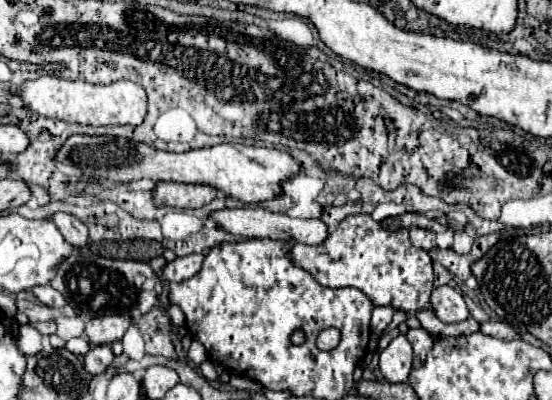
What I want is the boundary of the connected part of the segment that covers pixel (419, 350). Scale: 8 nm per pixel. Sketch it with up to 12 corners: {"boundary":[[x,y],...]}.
{"boundary":[[410,329],[414,367],[426,361],[434,339],[424,329]]}

